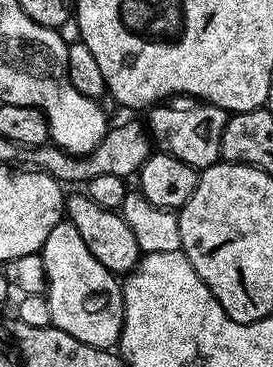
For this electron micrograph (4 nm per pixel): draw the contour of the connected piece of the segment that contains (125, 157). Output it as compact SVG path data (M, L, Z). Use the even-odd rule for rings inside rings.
M124 122L121 126L113 125L106 132L104 139L89 154L67 154L62 148L45 144L27 151L28 158L35 169L49 174L61 184L67 182L80 182L87 184L94 176L118 176L128 180L130 176L139 175L142 164L149 154L153 153L154 146L150 141L150 135L143 125L136 122Z

